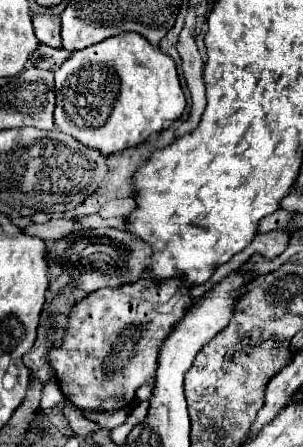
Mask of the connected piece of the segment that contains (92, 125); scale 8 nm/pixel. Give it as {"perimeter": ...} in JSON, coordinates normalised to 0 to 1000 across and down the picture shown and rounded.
{"perimeter":[[[442,72],[370,81],[337,89],[323,103],[244,116],[178,161],[178,192],[185,192],[185,246],[178,246],[185,282],[205,295],[251,309],[257,318],[343,336],[343,345],[370,345],[469,322],[475,313],[488,313],[495,300],[548,291],[614,246],[614,219],[594,192],[574,134]]]}

